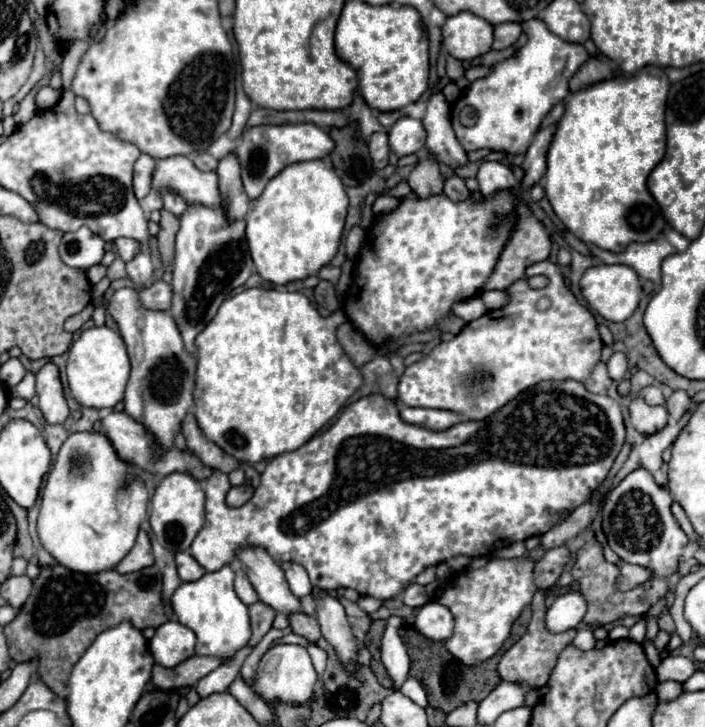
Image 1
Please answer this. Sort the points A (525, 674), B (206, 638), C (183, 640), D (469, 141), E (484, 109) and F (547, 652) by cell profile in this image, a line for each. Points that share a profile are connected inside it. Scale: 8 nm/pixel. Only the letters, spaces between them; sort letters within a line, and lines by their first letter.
A F
B
C
D E

